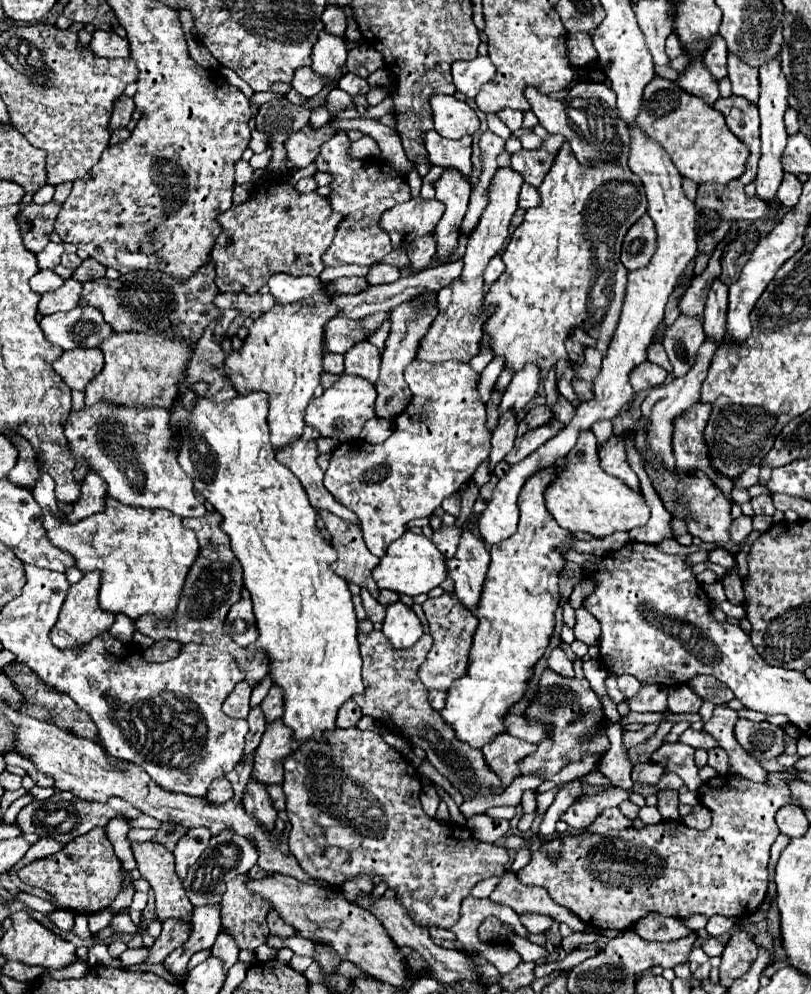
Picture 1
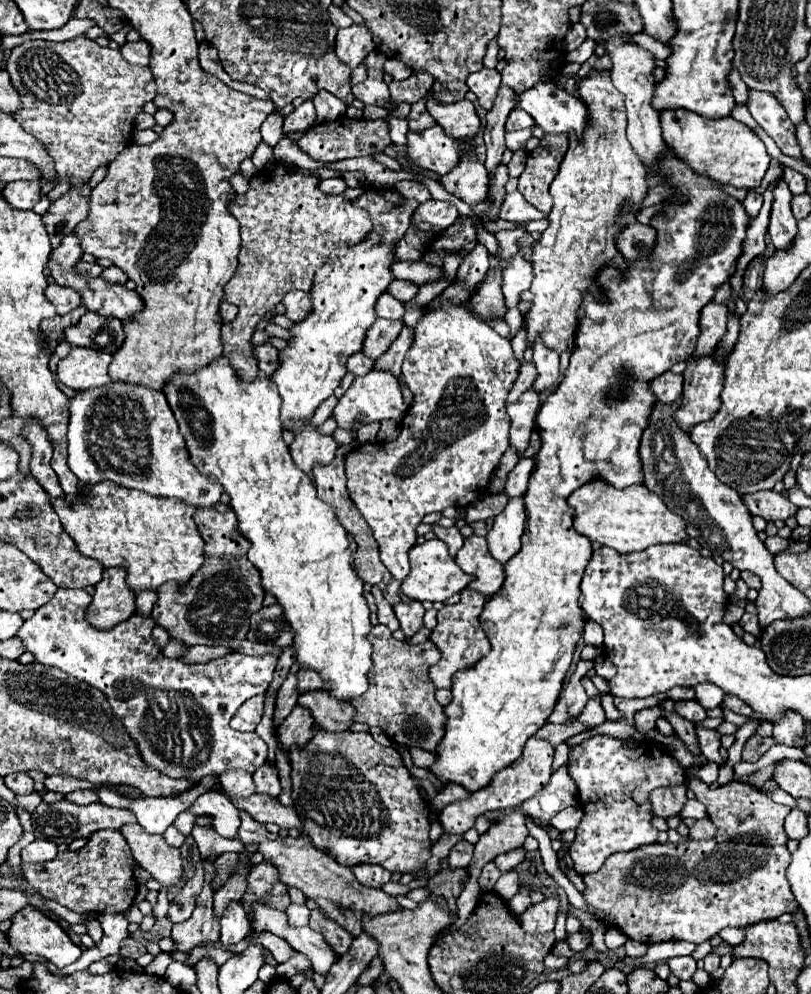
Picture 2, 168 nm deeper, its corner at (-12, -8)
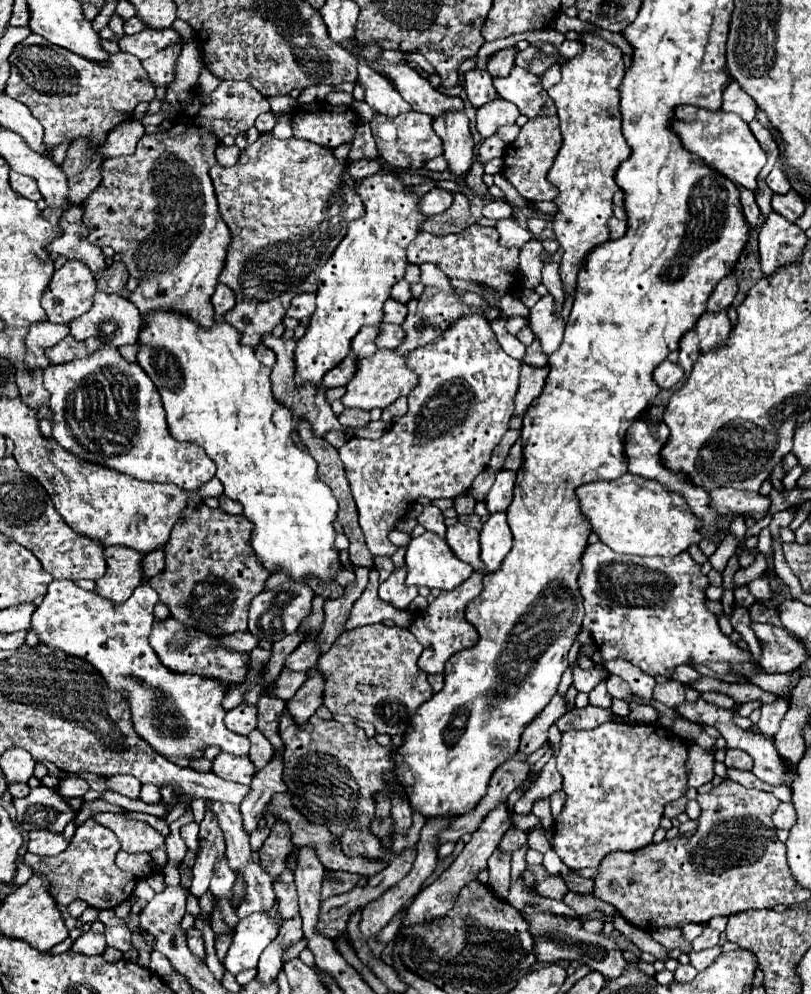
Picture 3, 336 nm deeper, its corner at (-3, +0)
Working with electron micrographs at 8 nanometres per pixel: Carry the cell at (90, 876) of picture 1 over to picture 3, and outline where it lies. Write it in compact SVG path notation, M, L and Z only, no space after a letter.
M88 818L82 826L76 828L70 846L62 854L40 856L28 852L24 862L32 866L34 874L50 880L50 892L58 904L68 906L72 900L84 900L88 902L88 906L104 910L104 908L116 908L120 902L130 900L136 884L136 876L132 872L124 872L116 866L114 858L118 850L120 850L120 842L112 834L112 830Z

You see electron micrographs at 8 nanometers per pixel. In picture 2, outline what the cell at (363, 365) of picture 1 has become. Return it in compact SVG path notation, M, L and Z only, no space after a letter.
M407 326L403 328L403 332L397 336L397 340L389 346L389 350L385 354L381 354L381 358L375 360L375 370L385 370L389 374L393 374L395 378L401 376L401 362L405 352L409 350L413 340L413 330L409 330Z

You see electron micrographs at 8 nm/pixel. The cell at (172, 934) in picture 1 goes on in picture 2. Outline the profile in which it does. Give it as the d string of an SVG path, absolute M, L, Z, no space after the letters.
M211 858L205 864L205 888L197 896L195 910L191 918L173 926L171 938L179 952L189 952L195 946L217 942L219 940L219 922L213 916L213 890L209 886L213 878L213 864Z

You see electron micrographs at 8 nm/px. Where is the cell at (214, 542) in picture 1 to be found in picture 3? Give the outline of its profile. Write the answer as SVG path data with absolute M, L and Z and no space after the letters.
M206 504L196 510L186 508L180 518L182 520L172 528L166 544L166 568L150 578L150 586L158 592L160 602L168 604L172 618L204 630L208 636L246 632L248 606L252 598L266 588L266 580L270 578L268 570L264 570L264 566L256 562L256 554L252 554L252 522L248 522L244 516L230 516L220 508L212 510Z

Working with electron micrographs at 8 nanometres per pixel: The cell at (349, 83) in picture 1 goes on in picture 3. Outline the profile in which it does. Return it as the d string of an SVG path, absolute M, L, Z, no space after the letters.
M364 60L358 62L358 76L360 76L358 82L366 88L366 102L376 112L396 116L396 114L412 110L408 102L404 102L404 98L394 90L394 86L386 78L376 74L372 68L368 68Z

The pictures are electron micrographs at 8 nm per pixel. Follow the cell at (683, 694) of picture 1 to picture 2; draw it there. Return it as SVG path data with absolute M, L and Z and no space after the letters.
M681 700L681 702L675 702L675 712L679 716L683 716L685 720L689 720L689 722L701 722L701 720L707 718L705 708L697 700Z

